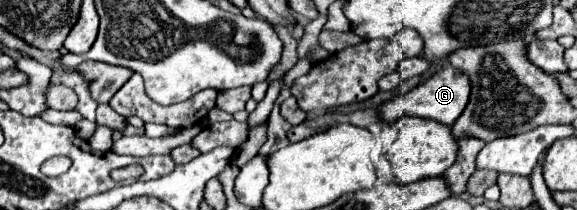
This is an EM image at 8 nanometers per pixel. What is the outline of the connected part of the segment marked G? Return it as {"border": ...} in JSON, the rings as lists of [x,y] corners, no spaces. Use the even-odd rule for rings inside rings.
{"border":[[[446,66],[446,68],[438,70],[426,82],[416,86],[414,90],[410,90],[408,94],[396,96],[390,102],[380,104],[380,122],[394,124],[398,118],[402,118],[406,114],[406,116],[416,116],[416,118],[430,118],[430,120],[436,120],[440,124],[452,126],[458,120],[458,116],[464,112],[464,108],[468,104],[468,96],[470,96],[468,76],[464,76],[454,66]]]}

